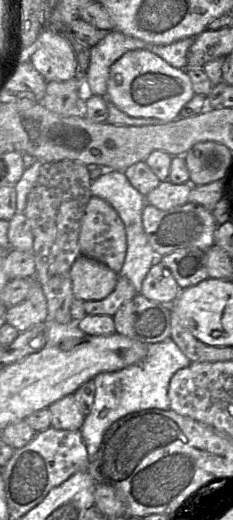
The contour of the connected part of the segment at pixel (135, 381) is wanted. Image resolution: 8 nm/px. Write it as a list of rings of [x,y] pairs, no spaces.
[[[168,338],[162,342],[148,344],[147,354],[141,361],[114,372],[102,372],[93,378],[95,398],[92,410],[85,416],[80,429],[90,458],[98,452],[103,436],[119,419],[146,409],[170,409],[168,387],[179,369],[189,366],[191,361],[182,353],[176,343]]]

